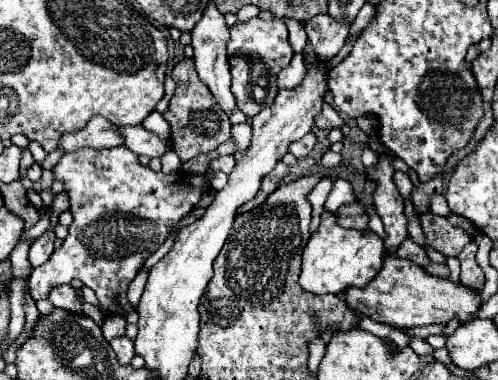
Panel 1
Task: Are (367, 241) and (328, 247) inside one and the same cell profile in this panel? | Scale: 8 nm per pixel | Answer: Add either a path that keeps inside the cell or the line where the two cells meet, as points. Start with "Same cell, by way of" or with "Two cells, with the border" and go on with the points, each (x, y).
Same cell, by way of (354, 247)

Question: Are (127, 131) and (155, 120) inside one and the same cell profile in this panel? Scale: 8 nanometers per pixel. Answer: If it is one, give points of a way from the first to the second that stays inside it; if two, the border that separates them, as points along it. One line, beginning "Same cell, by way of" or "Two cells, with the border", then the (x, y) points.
Two cells, with the border (142, 124), (142, 126), (144, 126), (146, 130), (154, 132), (154, 134), (160, 136), (160, 138), (162, 138), (164, 142), (170, 143)

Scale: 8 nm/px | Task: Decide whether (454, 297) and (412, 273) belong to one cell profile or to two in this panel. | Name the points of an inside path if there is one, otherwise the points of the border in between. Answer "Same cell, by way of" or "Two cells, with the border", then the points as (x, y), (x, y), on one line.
Same cell, by way of (444, 299)

